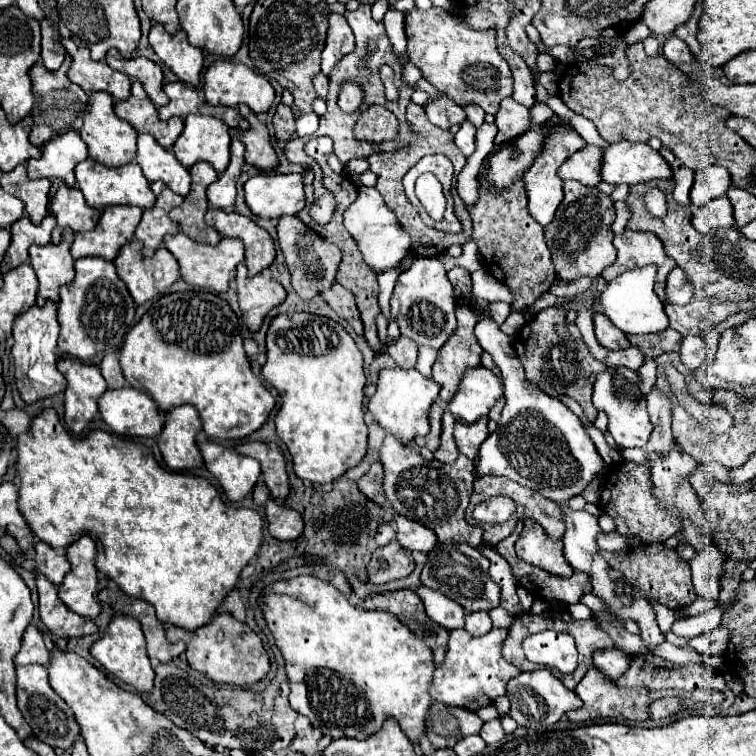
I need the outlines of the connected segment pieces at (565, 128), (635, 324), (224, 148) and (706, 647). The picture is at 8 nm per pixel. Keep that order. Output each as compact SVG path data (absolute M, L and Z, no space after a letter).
M553 115L549 121L543 123L545 129L545 143L541 153L535 157L533 165L523 173L523 181L527 187L527 197L529 197L529 213L541 223L547 225L549 221L553 221L553 215L559 207L559 203L563 201L563 181L557 177L557 169L559 165L571 157L575 151L583 149L587 143L573 131L573 127L569 127L563 119L559 119L557 115Z
M651 267L625 271L617 279L609 281L607 289L601 295L601 303L603 303L603 313L613 321L617 329L621 329L623 333L639 335L639 333L657 333L669 327L669 319L663 309L665 305L655 295L653 283L655 283L655 269Z
M187 115L185 129L173 145L173 153L183 167L191 167L197 161L207 161L217 173L227 169L229 163L229 127L205 115Z
M719 625L703 635L697 635L689 641L689 647L693 647L695 651L699 651L701 655L723 655L729 643L729 631Z

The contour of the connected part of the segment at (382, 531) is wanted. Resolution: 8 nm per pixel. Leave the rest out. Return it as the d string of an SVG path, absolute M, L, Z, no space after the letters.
M381 523L379 529L377 529L377 535L375 535L375 543L377 545L385 545L389 541L395 539L395 529L391 523Z

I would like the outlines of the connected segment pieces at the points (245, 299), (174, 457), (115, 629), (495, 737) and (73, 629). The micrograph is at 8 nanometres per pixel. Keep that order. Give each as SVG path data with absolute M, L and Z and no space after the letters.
M243 263L237 265L237 295L239 295L239 309L243 313L243 321L249 331L257 331L265 319L265 315L285 301L285 289L271 279L269 275L247 275L247 267Z
M179 405L171 409L167 415L163 431L157 439L165 465L173 471L201 467L203 457L195 445L195 435L201 431L197 409L193 409L193 405Z
M117 615L111 619L109 627L105 629L105 635L91 645L91 655L103 665L105 671L109 671L113 677L121 679L123 683L135 687L139 693L147 693L153 689L155 671L151 669L149 657L145 653L145 637L141 633L141 625L133 621L133 617Z
M491 719L487 723L483 723L481 731L479 731L481 739L489 745L495 745L495 743L501 743L505 739L505 731L501 727L501 721L499 719Z
M37 575L37 593L39 593L39 615L45 627L63 639L83 637L87 633L97 633L97 625L91 619L79 617L69 611L57 597L57 587L45 577Z

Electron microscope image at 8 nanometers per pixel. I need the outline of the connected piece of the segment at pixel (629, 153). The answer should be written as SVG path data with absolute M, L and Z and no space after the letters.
M613 143L603 155L603 181L611 185L637 185L657 179L671 179L673 171L667 161L647 143Z

